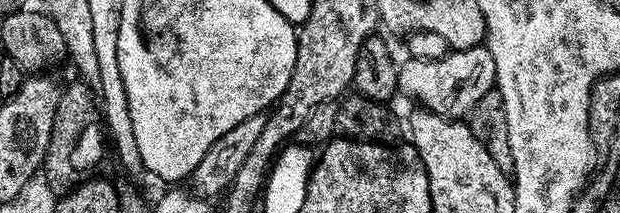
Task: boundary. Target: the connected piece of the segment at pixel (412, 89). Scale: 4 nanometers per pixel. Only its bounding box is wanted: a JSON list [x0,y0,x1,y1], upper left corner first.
[398,45,496,120]

